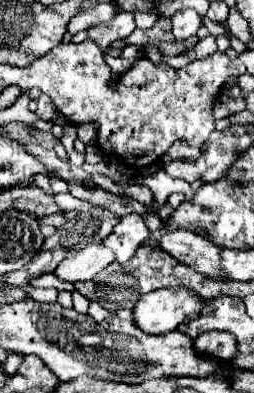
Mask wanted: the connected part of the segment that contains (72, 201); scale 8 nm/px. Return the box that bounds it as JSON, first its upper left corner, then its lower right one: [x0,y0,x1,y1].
[54,193,90,213]

